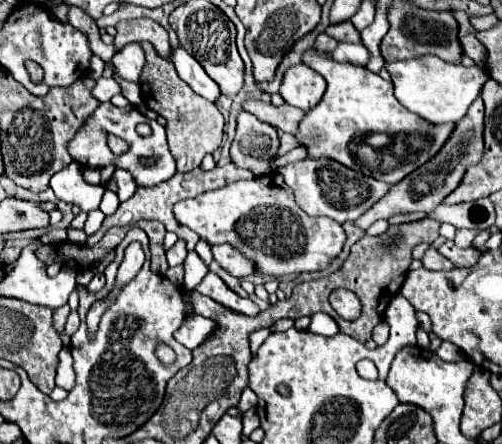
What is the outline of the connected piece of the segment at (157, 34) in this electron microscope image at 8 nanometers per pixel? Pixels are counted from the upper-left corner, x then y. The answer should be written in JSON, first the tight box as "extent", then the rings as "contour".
{"extent":[114,17,172,57],"contour":[[[142,17],[142,19],[120,21],[116,25],[116,31],[118,33],[114,37],[114,45],[118,49],[122,49],[124,45],[134,43],[134,41],[150,41],[160,57],[168,57],[172,51],[170,41],[168,41],[168,31],[152,19]]]}

